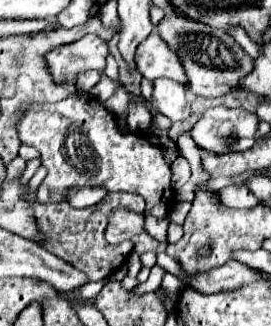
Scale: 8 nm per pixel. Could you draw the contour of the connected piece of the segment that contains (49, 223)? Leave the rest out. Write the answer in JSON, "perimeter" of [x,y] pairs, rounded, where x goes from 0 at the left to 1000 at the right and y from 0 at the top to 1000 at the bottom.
{"perimeter":[[[435,589],[435,595],[391,595],[391,607],[376,620],[362,620],[354,632],[310,638],[310,644],[280,644],[251,620],[221,620],[221,675],[199,675],[199,669],[177,669],[170,626],[155,626],[155,650],[133,656],[133,687],[140,687],[140,712],[148,712],[140,748],[155,761],[170,761],[177,773],[221,785],[251,810],[266,810],[280,828],[310,834],[332,865],[384,859],[406,840],[421,840],[472,798],[472,785],[487,773],[487,742],[413,755],[384,736],[384,706],[399,693],[399,656],[428,638],[472,638],[472,644],[524,656],[531,632],[539,632],[539,620],[509,595]]]}

